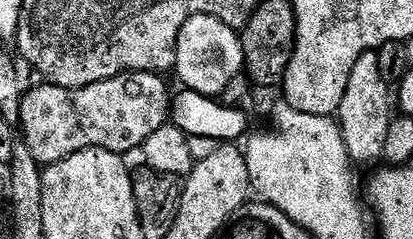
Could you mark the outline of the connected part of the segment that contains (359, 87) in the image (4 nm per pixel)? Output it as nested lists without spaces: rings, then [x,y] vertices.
[[[377,52],[363,53],[363,57],[355,61],[355,69],[351,69],[351,81],[347,81],[347,93],[343,93],[339,112],[341,136],[354,164],[373,163],[384,156],[387,129],[395,117],[394,108],[389,108],[389,101],[391,105],[391,87],[380,79]]]

